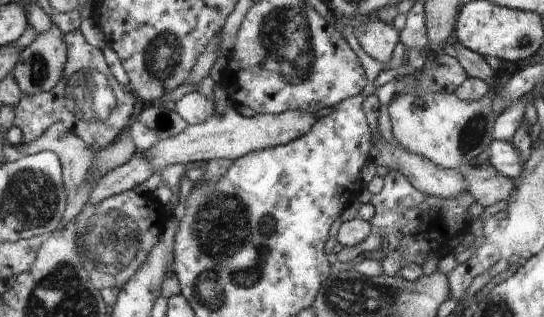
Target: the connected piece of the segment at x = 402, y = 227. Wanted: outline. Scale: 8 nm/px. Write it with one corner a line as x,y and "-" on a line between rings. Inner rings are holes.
390,171
383,178
383,187
370,200
374,206
372,234
382,236
381,249
385,256
379,262
383,274
400,277
401,271
411,264
423,267
429,256
442,258
452,251
448,243
453,237
469,231
472,219
468,208
475,198
468,191
457,197
443,199
420,192
403,174

